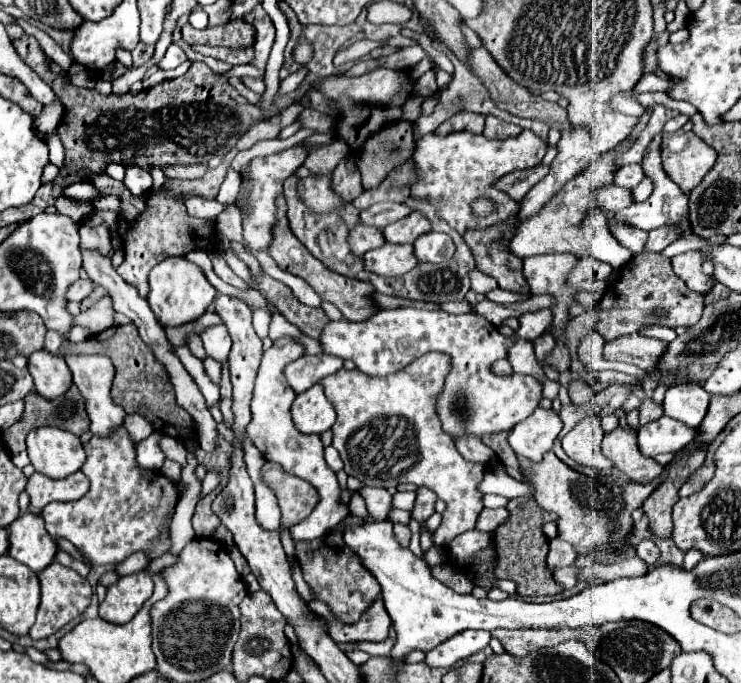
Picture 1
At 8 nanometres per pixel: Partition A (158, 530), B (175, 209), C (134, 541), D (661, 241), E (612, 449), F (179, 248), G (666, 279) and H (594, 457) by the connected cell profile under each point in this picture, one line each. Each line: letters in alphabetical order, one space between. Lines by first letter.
A C
B F
D
E
G
H

